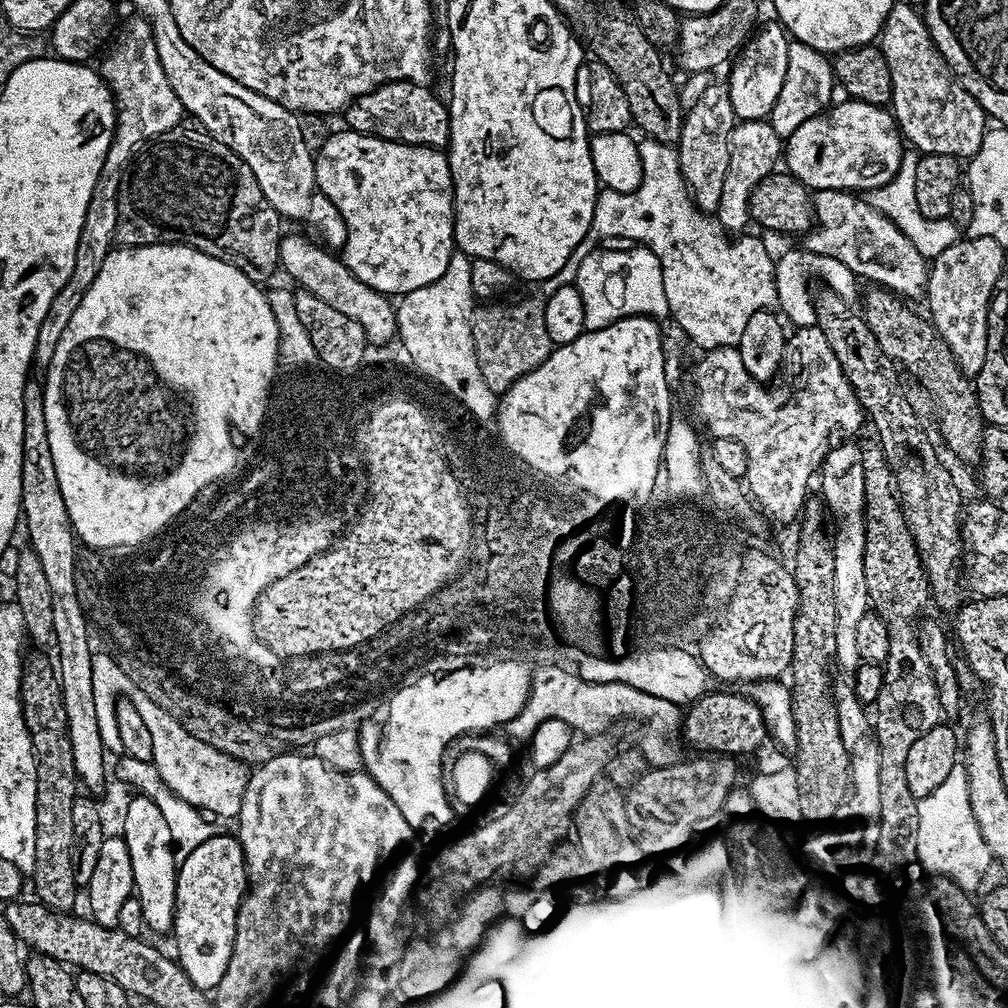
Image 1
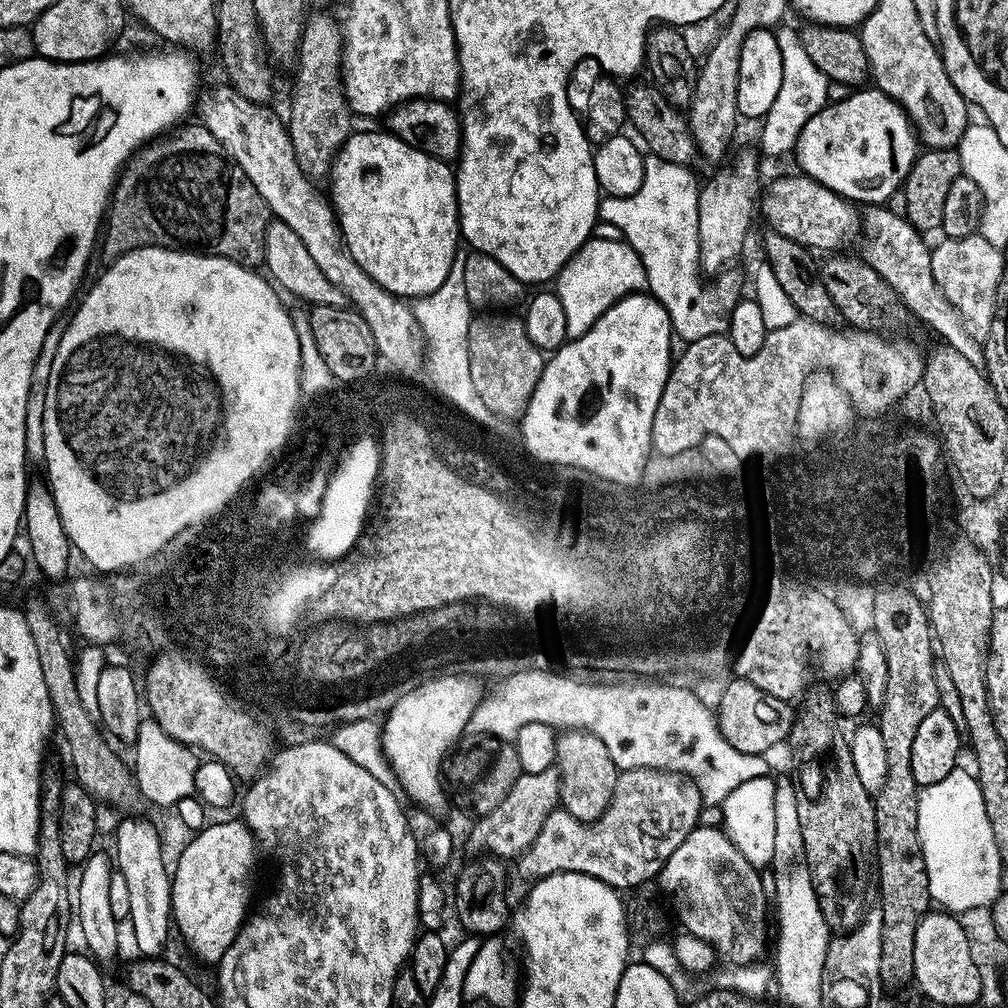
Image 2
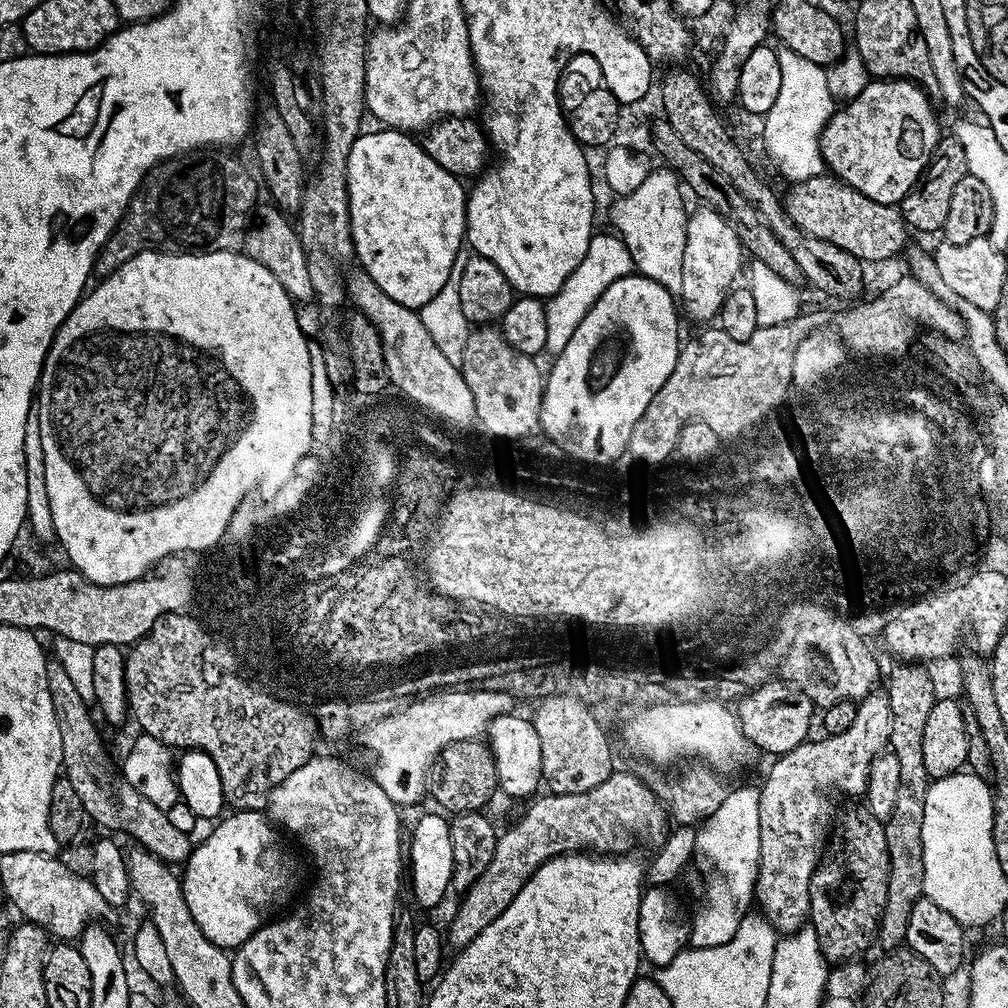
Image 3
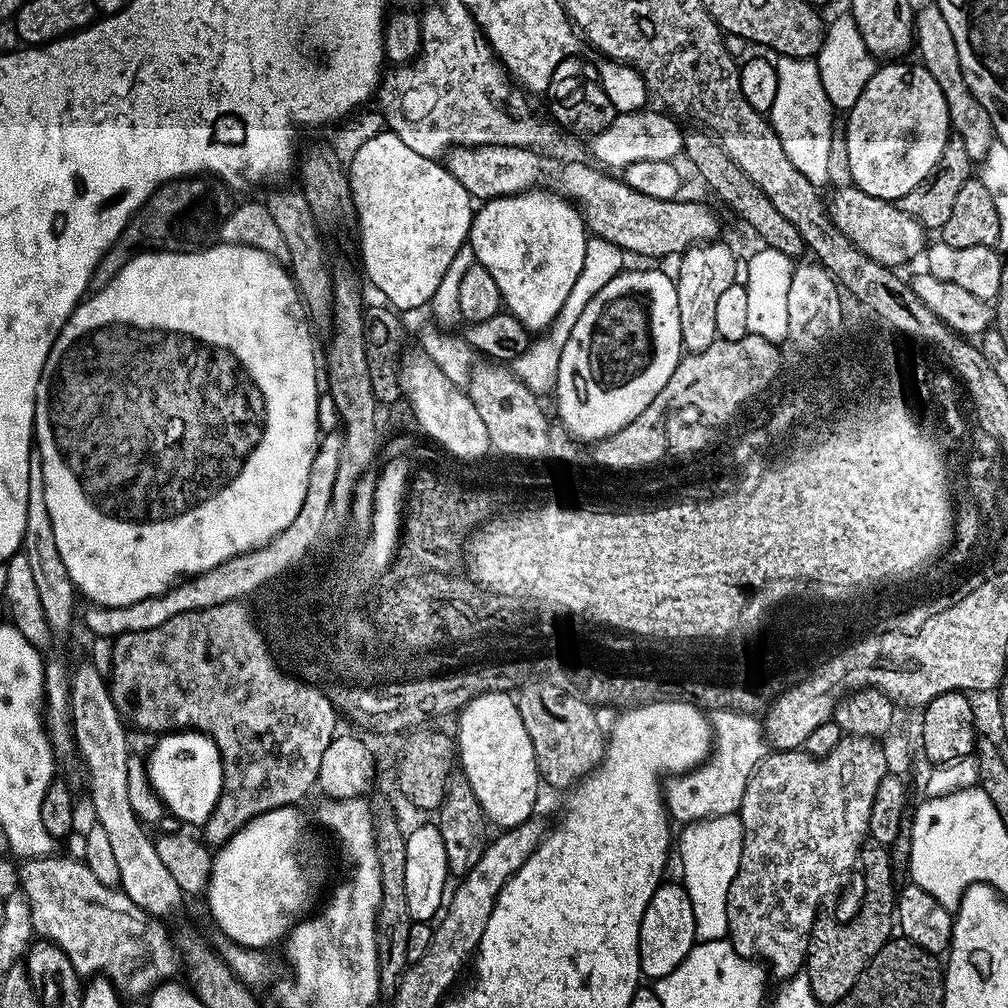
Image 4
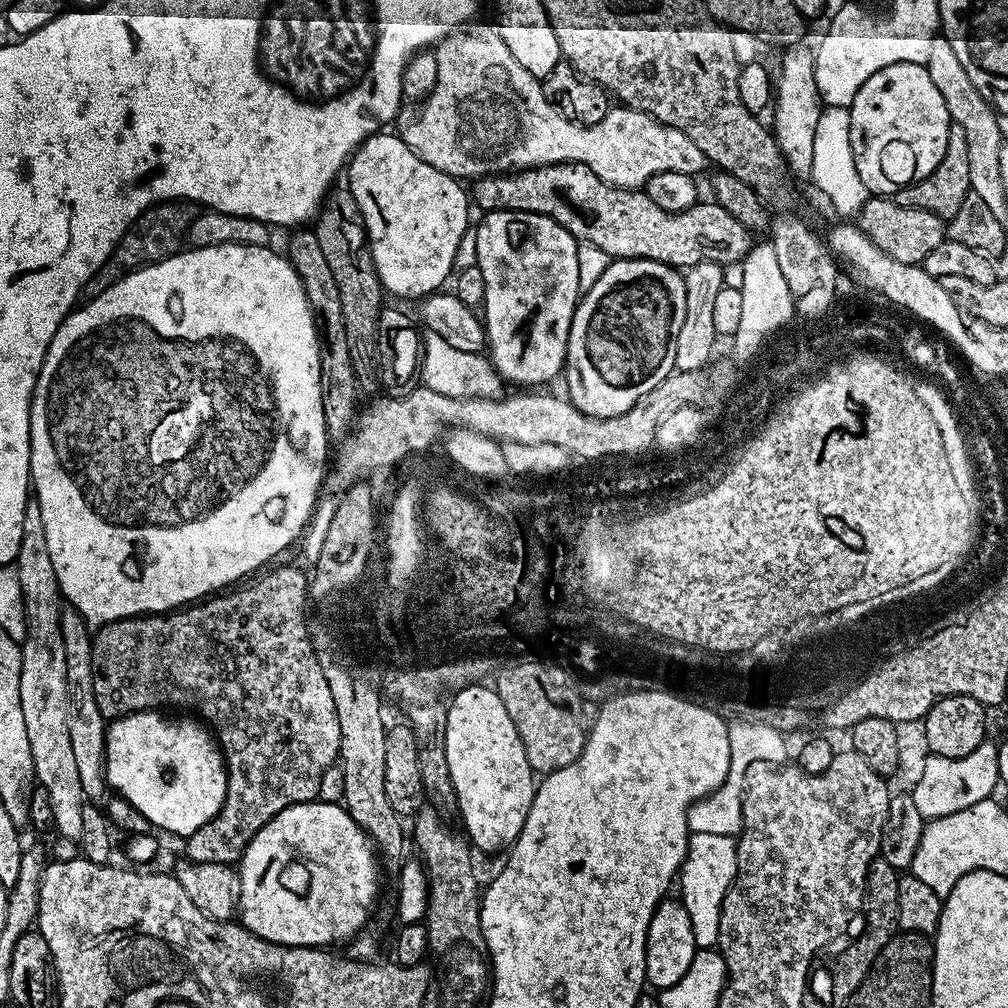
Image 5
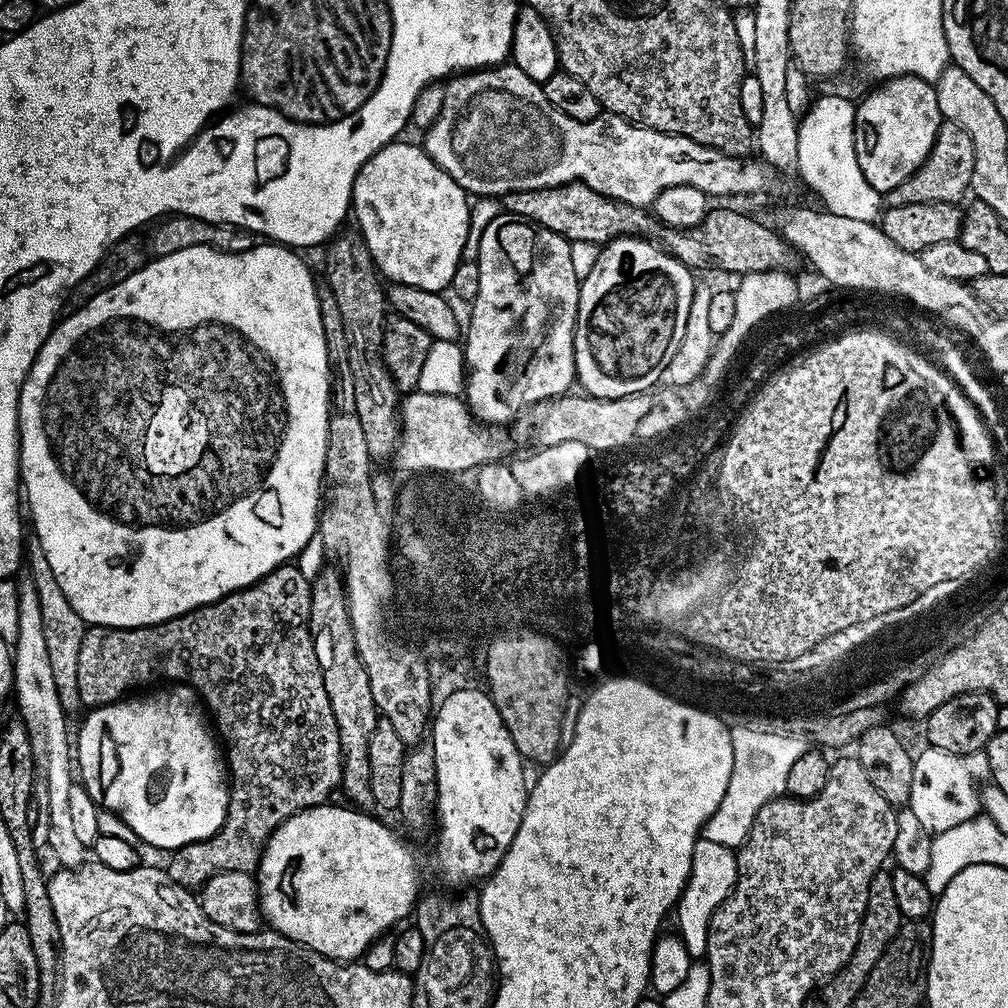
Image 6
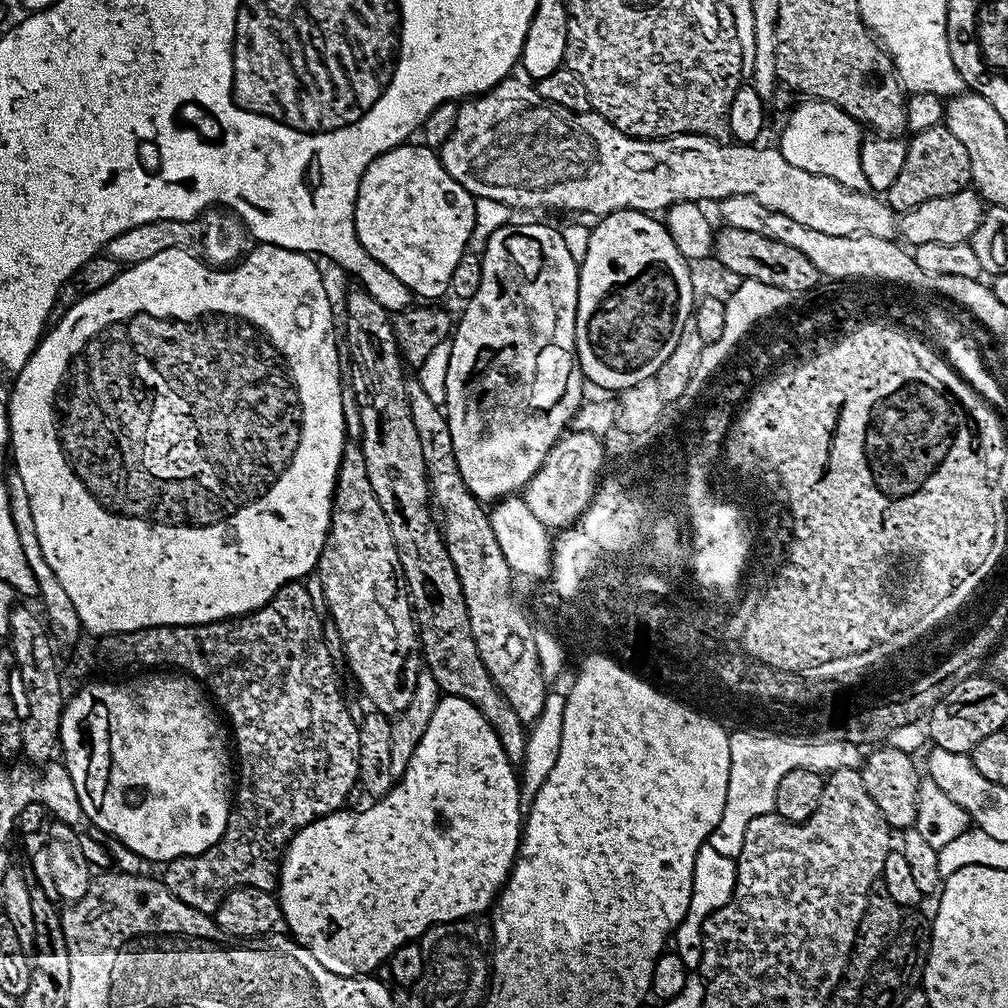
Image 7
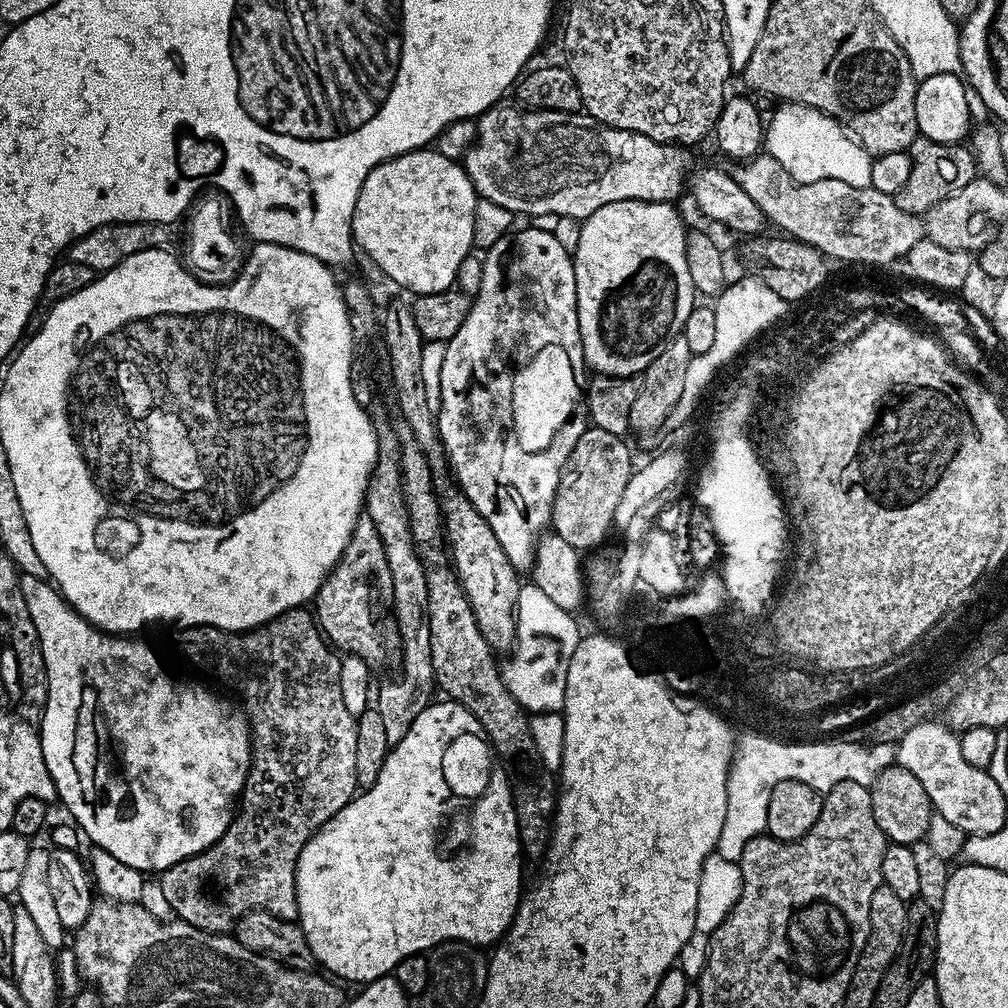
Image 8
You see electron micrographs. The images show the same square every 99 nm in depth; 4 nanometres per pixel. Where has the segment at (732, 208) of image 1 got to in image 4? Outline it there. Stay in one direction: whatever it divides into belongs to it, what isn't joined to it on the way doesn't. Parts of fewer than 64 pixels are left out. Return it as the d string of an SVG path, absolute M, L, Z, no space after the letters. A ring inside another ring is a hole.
M721 242L694 244L679 257L680 269L674 272L678 290L678 322L682 326L682 348L691 354L706 350L718 339L714 317L716 317L718 297L726 286L737 283L736 256Z

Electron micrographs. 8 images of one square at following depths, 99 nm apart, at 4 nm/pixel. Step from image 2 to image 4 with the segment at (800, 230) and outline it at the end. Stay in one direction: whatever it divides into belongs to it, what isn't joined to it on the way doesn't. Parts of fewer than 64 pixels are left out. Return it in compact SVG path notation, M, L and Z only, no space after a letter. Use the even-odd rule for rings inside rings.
M840 186L835 191L826 200L830 218L834 226L838 226L838 230L842 230L842 234L846 234L846 238L850 238L858 250L862 250L862 254L896 270L899 264L908 264L920 251L920 255L925 251L926 229L917 220L910 218L910 214L898 210L895 202L874 198L874 194L866 194L855 186Z

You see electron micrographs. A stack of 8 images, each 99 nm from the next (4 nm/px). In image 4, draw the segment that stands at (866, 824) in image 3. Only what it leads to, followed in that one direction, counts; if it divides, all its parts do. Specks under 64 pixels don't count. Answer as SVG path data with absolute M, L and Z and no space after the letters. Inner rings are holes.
M869 843L861 851L858 864L861 869L864 867L864 901L860 904L860 913L849 924L839 924L836 920L824 920L825 918L817 919L815 926L812 927L812 937L808 940L806 975L821 1006L835 1006L839 1000L845 1000L850 995L858 978L864 974L866 966L874 958L874 954L878 954L878 950L882 950L882 946L893 939L894 929L897 927L896 873L898 872L893 865L891 851L885 845Z

